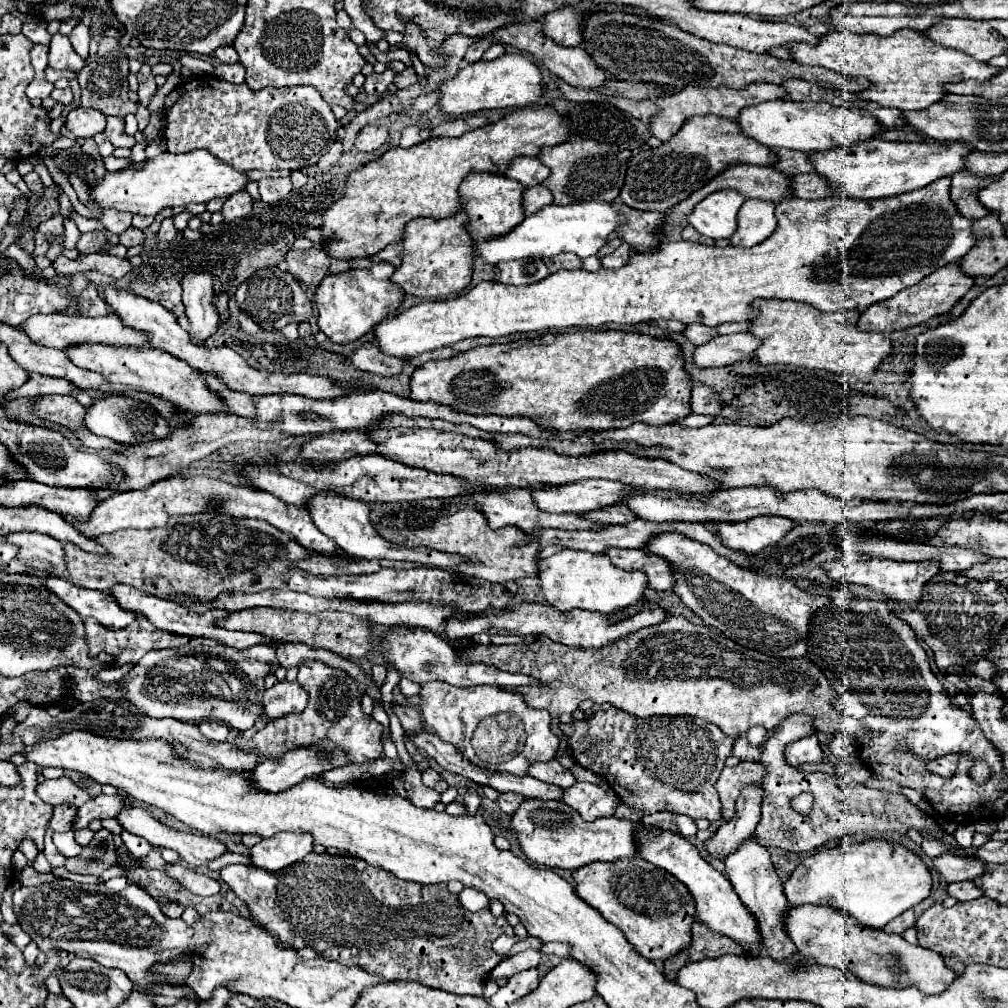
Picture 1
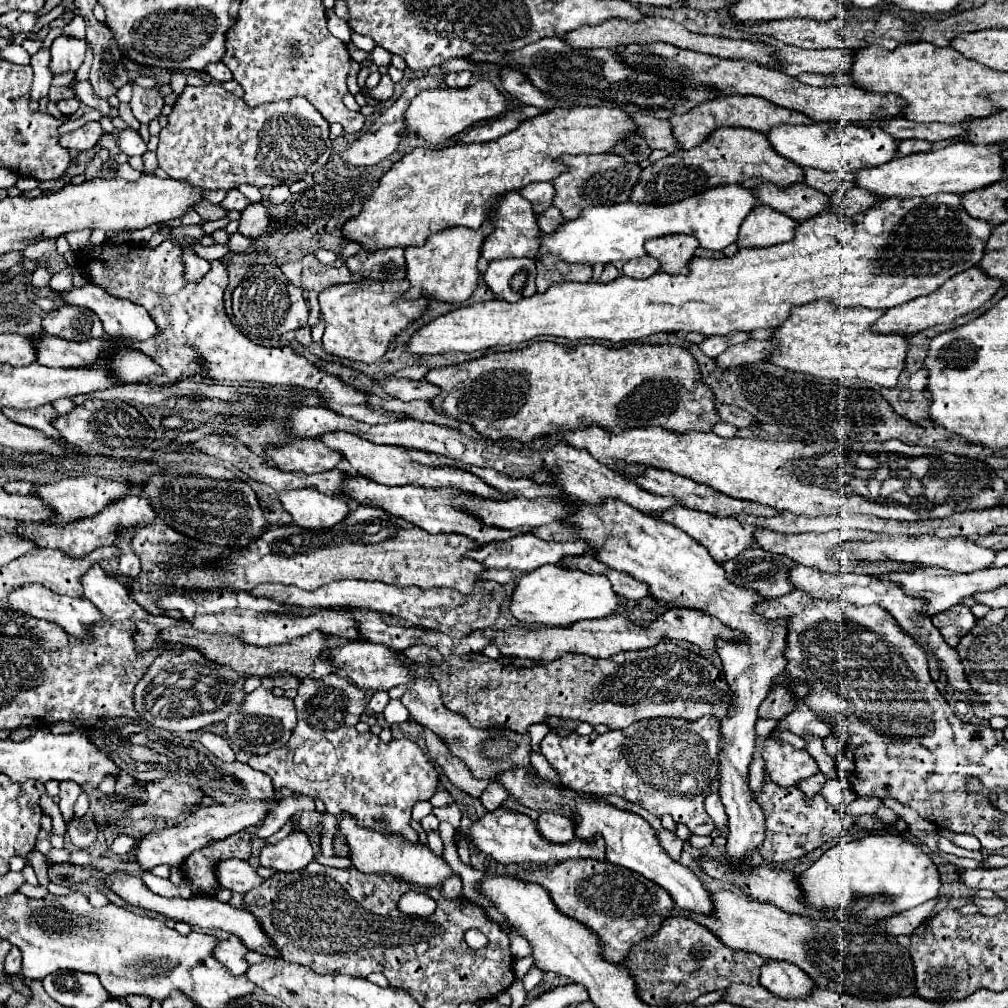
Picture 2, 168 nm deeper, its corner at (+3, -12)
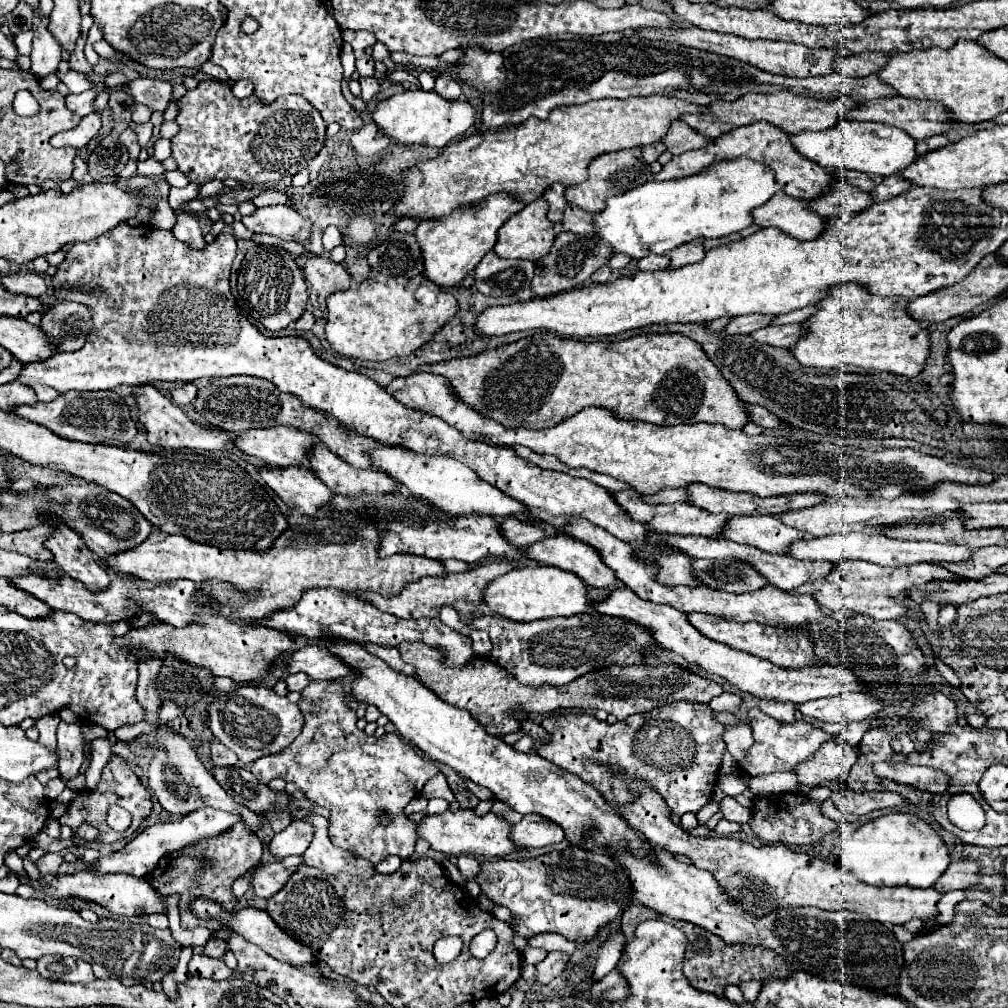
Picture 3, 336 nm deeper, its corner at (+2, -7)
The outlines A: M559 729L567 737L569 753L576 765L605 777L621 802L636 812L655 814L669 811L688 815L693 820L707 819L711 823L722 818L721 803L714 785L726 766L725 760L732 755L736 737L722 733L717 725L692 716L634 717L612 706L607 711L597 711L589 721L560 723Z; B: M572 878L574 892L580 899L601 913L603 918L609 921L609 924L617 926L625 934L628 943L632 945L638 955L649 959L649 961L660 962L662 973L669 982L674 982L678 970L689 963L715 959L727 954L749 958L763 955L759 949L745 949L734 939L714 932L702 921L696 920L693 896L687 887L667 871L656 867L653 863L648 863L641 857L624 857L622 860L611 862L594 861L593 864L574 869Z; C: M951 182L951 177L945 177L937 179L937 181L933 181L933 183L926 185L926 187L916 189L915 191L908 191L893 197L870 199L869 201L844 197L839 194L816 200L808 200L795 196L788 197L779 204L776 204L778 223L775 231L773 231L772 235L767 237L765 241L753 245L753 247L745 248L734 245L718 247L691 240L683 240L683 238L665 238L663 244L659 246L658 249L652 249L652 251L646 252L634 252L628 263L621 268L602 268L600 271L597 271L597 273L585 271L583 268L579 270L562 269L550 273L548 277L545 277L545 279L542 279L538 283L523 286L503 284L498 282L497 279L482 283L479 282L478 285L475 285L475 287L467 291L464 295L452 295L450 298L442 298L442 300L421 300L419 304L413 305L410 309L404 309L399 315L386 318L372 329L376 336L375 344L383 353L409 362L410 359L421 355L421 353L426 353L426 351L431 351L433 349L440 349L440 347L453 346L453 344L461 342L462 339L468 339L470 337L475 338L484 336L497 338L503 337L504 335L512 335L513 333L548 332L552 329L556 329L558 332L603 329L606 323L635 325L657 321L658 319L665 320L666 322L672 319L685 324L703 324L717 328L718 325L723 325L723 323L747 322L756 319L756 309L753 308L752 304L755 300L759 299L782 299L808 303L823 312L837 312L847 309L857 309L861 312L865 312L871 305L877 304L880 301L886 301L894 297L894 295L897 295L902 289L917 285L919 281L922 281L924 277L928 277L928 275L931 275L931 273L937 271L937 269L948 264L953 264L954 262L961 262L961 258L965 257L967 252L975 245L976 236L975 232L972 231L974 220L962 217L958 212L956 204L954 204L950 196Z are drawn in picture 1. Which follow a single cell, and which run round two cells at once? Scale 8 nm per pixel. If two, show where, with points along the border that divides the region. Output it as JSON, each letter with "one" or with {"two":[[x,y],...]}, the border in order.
{"A":"one","B":{"two":[[695,920],[689,928],[691,944],[660,962]]},"C":"one"}

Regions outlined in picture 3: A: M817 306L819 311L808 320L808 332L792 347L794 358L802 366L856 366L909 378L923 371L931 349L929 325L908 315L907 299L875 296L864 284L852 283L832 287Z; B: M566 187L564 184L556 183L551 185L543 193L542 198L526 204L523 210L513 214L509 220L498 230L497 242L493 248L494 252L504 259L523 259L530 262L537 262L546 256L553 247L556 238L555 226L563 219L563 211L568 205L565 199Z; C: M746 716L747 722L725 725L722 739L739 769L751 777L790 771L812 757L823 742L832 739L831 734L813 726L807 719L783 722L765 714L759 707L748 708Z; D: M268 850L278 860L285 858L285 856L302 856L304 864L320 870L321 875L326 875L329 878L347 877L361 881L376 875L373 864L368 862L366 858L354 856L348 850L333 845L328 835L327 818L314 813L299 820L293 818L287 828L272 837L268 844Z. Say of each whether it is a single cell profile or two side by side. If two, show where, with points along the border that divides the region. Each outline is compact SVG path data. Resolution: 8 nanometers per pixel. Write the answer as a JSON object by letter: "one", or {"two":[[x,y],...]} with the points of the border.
{"A":"one","B":{"two":[[542,198],[547,202],[547,217],[552,224]]},"C":{"two":[[747,721],[751,728],[753,741],[739,766]]},"D":{"two":[[301,819],[305,819],[313,828],[313,838],[302,853],[302,857]]}}

